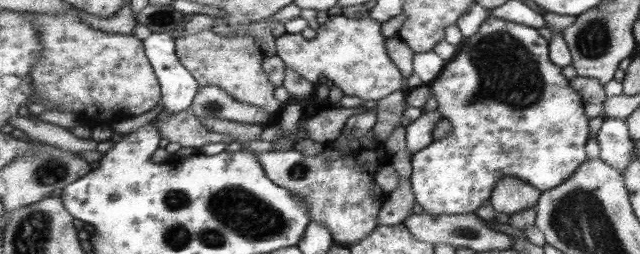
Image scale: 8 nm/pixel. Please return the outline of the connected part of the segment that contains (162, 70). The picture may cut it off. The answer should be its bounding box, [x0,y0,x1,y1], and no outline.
[144,32,200,115]

